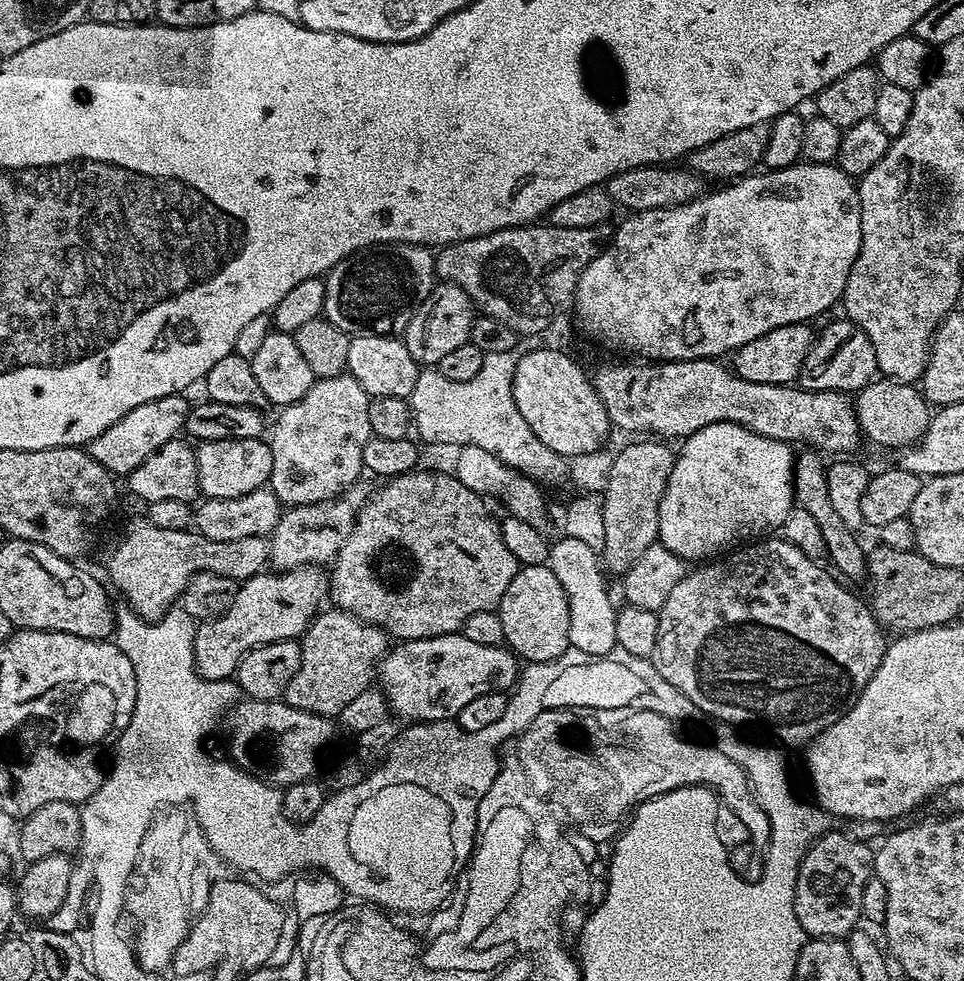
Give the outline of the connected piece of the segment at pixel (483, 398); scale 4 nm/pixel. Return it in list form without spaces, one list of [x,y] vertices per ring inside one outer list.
[[[516,352],[487,354],[482,370],[470,382],[450,382],[435,370],[421,371],[410,397],[414,432],[428,444],[456,444],[455,446],[480,446],[490,450],[494,458],[533,478],[548,475],[552,480],[564,480],[568,475],[568,461],[554,454],[550,446],[534,435],[534,430],[514,406],[514,370],[518,359]]]

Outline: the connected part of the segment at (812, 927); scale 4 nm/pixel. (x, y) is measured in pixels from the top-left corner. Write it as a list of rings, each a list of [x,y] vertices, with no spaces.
[[[829,830],[808,847],[796,872],[794,914],[802,922],[805,937],[838,940],[847,937],[861,923],[864,891],[874,876],[874,852],[844,832]]]

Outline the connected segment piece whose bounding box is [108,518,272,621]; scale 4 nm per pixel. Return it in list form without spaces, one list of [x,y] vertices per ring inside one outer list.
[[[146,518],[132,520],[128,529],[120,536],[120,541],[112,548],[108,556],[108,576],[112,579],[111,587],[125,596],[127,607],[136,612],[144,620],[160,620],[181,599],[183,591],[192,576],[199,572],[213,572],[216,575],[228,576],[230,579],[243,582],[251,576],[257,576],[265,571],[272,558],[271,542],[268,536],[247,536],[246,538],[234,538],[230,542],[211,540],[201,536],[195,530],[162,530],[154,526]]]

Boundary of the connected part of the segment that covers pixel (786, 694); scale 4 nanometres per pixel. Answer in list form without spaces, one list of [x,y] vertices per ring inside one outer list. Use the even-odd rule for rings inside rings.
[[[760,538],[755,542],[745,543],[743,546],[729,551],[723,558],[716,558],[711,562],[704,562],[693,567],[696,568],[693,572],[692,569],[685,571],[682,582],[678,582],[678,586],[674,586],[674,590],[670,590],[670,595],[666,597],[666,606],[662,606],[658,613],[658,642],[654,646],[650,659],[658,670],[658,674],[662,674],[662,678],[666,678],[666,682],[670,682],[670,686],[682,690],[682,694],[686,694],[686,698],[690,698],[690,702],[694,702],[697,713],[703,714],[713,721],[715,721],[714,719],[724,720],[720,722],[728,726],[753,724],[756,728],[765,728],[773,736],[773,738],[771,737],[773,741],[781,740],[781,742],[776,741],[781,745],[807,746],[830,726],[834,726],[834,722],[838,722],[838,718],[842,718],[849,712],[853,702],[860,697],[862,690],[870,682],[870,678],[874,678],[884,657],[886,632],[880,627],[876,617],[872,615],[868,604],[861,597],[859,600],[854,593],[847,592],[839,584],[841,581],[827,567],[823,568],[823,563],[810,559],[802,549],[794,546],[789,540],[768,539],[772,538]]]

